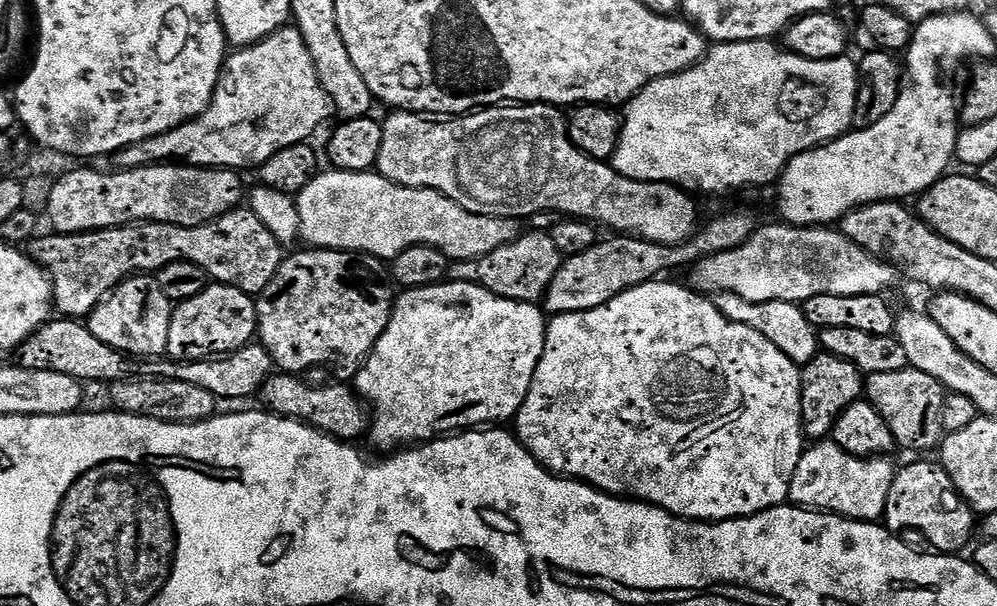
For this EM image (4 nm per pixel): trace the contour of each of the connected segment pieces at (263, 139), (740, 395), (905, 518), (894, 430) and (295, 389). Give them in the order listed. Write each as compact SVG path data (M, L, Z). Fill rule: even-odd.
M285 26L256 44L237 47L225 59L212 105L201 116L166 134L123 148L116 153L114 163L120 170L169 162L190 168L256 170L278 150L311 141L333 112L332 100L318 78L300 29Z
M664 278L651 280L649 284L618 294L618 298L610 298L606 306L594 306L594 310L578 314L553 316L547 321L544 353L538 362L538 370L534 370L534 382L530 382L526 402L522 402L514 418L516 439L543 468L561 478L579 480L617 498L654 504L681 520L738 520L741 516L753 516L783 505L788 500L794 470L806 447L804 423L800 421L800 368L790 362L770 338L762 338L758 330L728 320L707 295L666 281Z
M932 462L932 464L908 464L905 468L901 467L897 471L894 482L890 486L890 498L886 498L886 510L882 517L889 532L893 534L908 534L904 533L908 531L921 532L933 544L931 547L940 554L960 554L963 553L962 550L968 543L970 543L969 545L973 543L974 520L972 524L972 519L974 519L972 507L964 503L954 486L954 482L950 482L944 469L936 462Z
M911 366L894 370L891 374L874 374L866 380L867 403L882 414L882 422L890 426L893 441L912 452L919 448L935 449L945 435L942 422L945 395L944 385Z
M277 371L269 376L258 393L263 407L274 416L284 416L287 420L299 420L311 428L332 436L335 440L356 442L360 435L370 428L370 412L355 387L344 384L307 384L307 379L291 372Z

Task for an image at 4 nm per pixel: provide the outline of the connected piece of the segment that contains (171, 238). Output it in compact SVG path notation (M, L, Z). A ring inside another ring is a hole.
M237 206L217 220L198 226L178 226L163 224L153 220L139 224L123 224L117 228L100 228L96 232L76 232L73 236L51 234L52 236L37 235L30 244L30 255L52 280L52 303L55 311L64 318L86 318L101 304L107 296L124 280L141 274L161 272L179 260L194 262L194 266L202 266L209 277L217 284L229 284L249 294L258 294L274 278L278 266L284 261L285 249L266 230L266 226L254 214L251 207Z

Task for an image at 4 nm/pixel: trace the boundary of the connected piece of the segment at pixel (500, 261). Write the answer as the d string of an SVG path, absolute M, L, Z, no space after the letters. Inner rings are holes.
M532 230L529 233L523 233L514 242L498 247L478 259L451 261L447 279L450 282L468 281L478 284L500 297L514 301L539 303L563 264L564 257L554 244L551 233L544 230Z

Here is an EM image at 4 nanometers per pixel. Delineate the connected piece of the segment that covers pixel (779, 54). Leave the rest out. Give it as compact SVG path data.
M751 40L750 42L730 42L729 44L713 43L704 57L694 66L682 70L678 74L659 76L629 100L622 112L620 125L620 141L611 158L611 165L616 171L631 180L648 180L651 184L674 184L685 190L697 188L700 192L732 192L735 188L748 188L751 184L768 184L777 179L785 166L798 154L808 152L828 144L839 136L845 135L853 127L852 115L856 101L856 81L858 64L855 59L848 60L847 55L833 60L811 60L785 50L772 40Z

